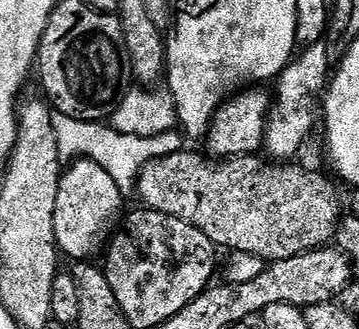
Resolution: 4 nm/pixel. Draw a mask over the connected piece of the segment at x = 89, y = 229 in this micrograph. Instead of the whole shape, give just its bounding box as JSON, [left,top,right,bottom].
[54,158,125,261]

